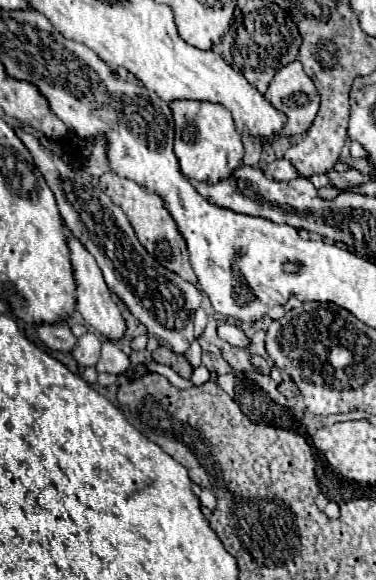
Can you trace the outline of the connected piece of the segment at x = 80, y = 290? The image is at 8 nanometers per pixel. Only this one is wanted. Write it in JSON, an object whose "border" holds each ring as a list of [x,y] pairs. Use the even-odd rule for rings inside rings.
{"border":[[[65,228],[67,238],[69,238],[69,248],[71,248],[71,264],[75,270],[75,282],[77,282],[77,310],[81,312],[81,316],[85,318],[85,322],[89,326],[93,326],[101,336],[105,336],[107,340],[119,340],[125,336],[125,320],[117,308],[117,304],[111,298],[111,292],[103,280],[103,274],[99,270],[99,266],[95,264],[95,258],[83,248],[83,244],[79,244],[79,240],[75,240],[71,236],[71,232]]]}

